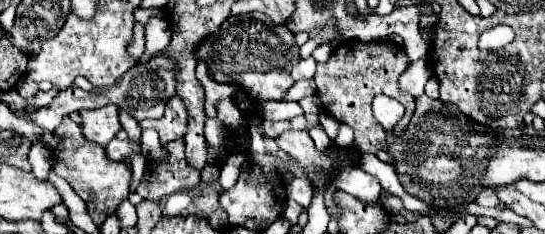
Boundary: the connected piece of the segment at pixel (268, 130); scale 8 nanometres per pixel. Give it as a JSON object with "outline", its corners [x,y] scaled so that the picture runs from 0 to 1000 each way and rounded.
{"outline":[[[484,517],[484,568],[488,568],[488,585],[499,585],[499,594],[506,594],[506,585],[514,585],[521,560],[532,560],[536,543],[532,543],[532,517]]]}

